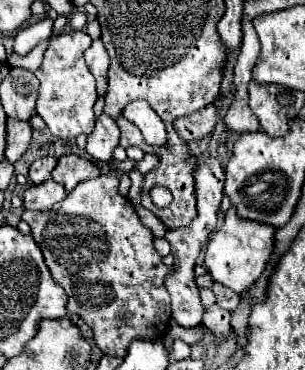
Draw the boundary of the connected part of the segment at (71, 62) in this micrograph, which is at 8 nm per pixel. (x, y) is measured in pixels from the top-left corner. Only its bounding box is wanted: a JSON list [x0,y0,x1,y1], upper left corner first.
[35,31,97,139]

